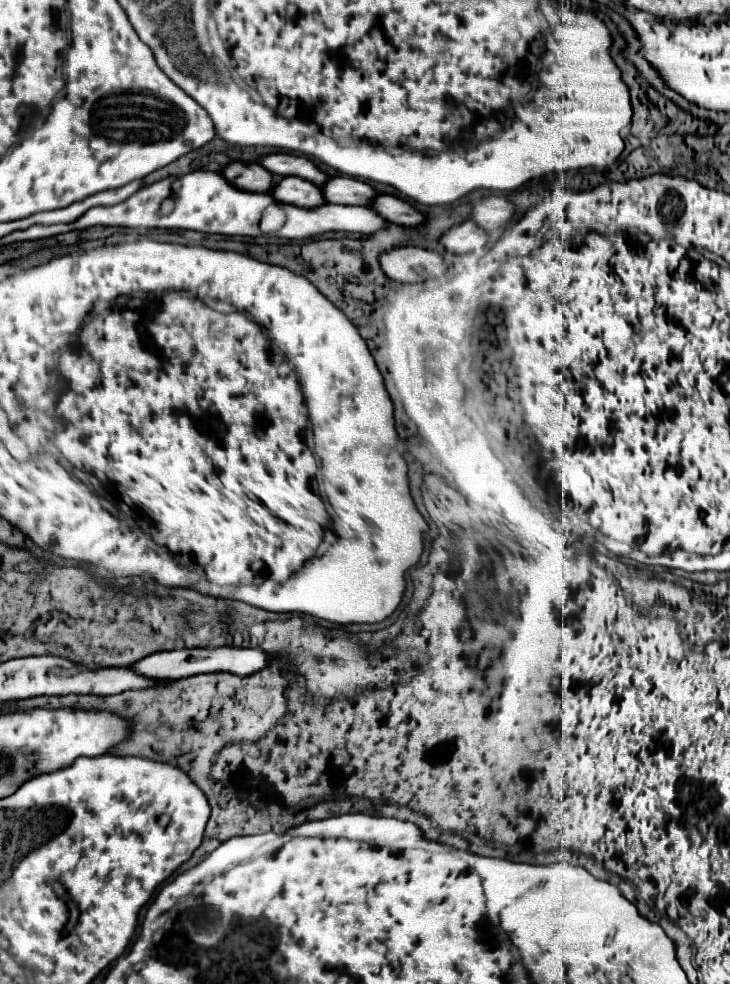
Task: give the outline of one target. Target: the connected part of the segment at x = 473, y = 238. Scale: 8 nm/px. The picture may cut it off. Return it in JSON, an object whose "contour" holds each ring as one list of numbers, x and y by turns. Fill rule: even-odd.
{"contour":[[464,221,460,225,454,225,440,237,440,245,448,253,468,253,484,247,486,243,486,233,476,227,472,221]]}

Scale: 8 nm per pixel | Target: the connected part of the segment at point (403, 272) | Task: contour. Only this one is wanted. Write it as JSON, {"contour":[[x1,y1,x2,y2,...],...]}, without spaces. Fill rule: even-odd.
{"contour":[[392,247,378,255,382,271,400,283,424,281,430,275,444,273,444,259,436,251,420,247]]}

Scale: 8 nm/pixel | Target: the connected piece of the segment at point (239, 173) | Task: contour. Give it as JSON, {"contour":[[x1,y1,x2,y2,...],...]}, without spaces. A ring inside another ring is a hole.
{"contour":[[234,161,228,163,222,169,224,179,228,179,228,183,232,183,234,187,242,189,242,191,258,191,258,193,268,193,274,179,272,173,268,173,262,165,258,163,242,163,242,161]]}

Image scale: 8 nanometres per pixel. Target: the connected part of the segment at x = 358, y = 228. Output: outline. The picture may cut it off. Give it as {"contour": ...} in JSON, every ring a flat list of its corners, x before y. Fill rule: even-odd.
{"contour":[[324,203,324,207,312,207,312,211,304,211,304,207,286,207,286,223,278,231,278,237,284,239,306,239,314,237,326,231,346,231,346,233,360,233,360,235,370,235,386,225,386,221,376,215,370,207,352,207,352,205,334,205,334,203]]}

